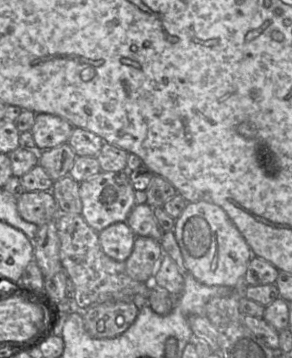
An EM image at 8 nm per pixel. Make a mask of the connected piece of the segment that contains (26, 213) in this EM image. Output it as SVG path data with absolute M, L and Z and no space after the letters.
M51 191L24 192L17 198L20 216L31 223L43 225L59 214L57 201Z

